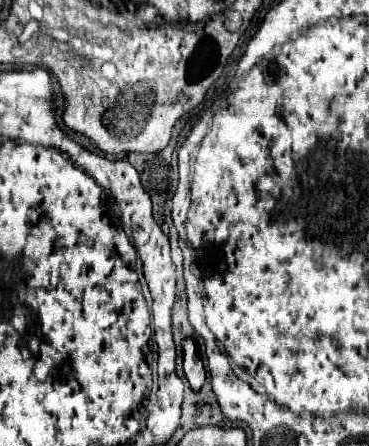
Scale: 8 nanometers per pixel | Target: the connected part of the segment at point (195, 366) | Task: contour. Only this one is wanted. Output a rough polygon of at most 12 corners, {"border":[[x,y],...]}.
{"border":[[190,338],[184,340],[184,374],[198,392],[206,374]]}

